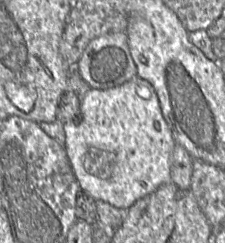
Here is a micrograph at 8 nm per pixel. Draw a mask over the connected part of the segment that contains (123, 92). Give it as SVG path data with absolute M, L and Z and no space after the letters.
M139 76L110 89L91 88L80 105L77 119L63 124L65 151L80 190L95 200L128 209L140 198L171 182L170 162L176 144L153 86Z

